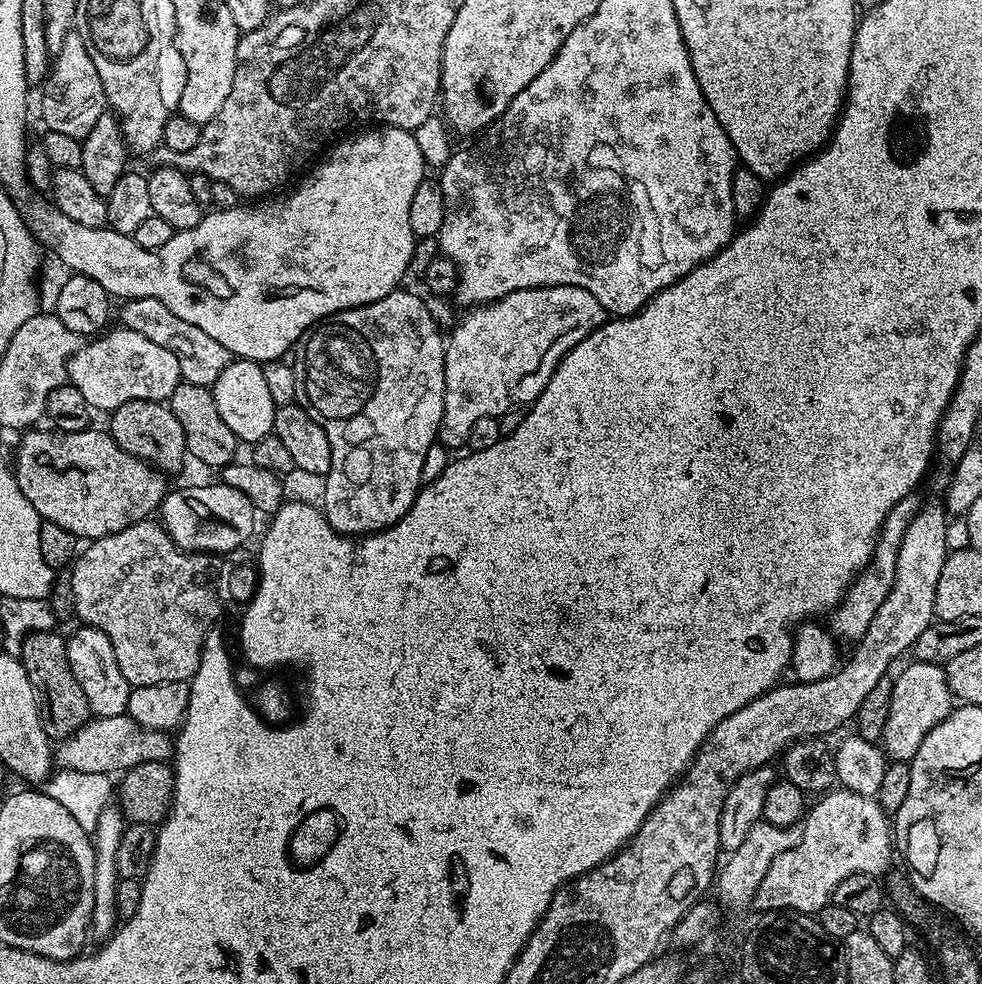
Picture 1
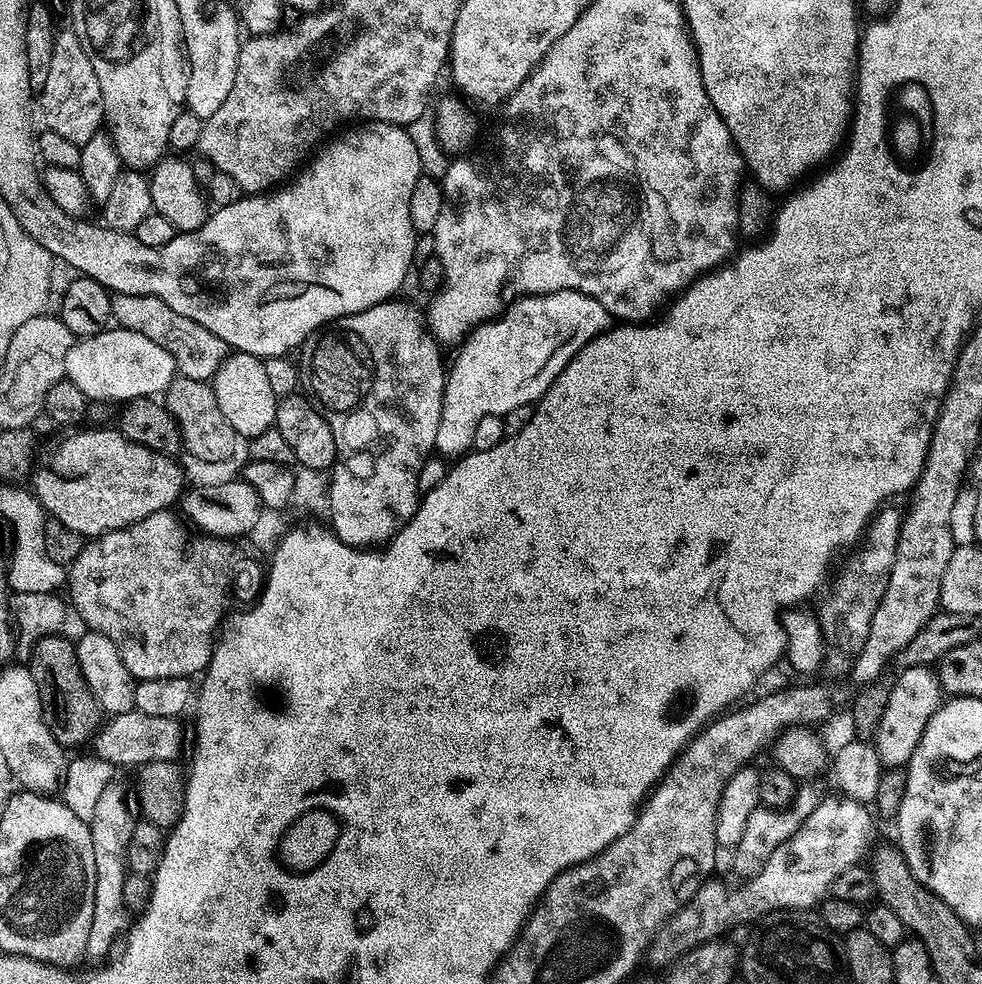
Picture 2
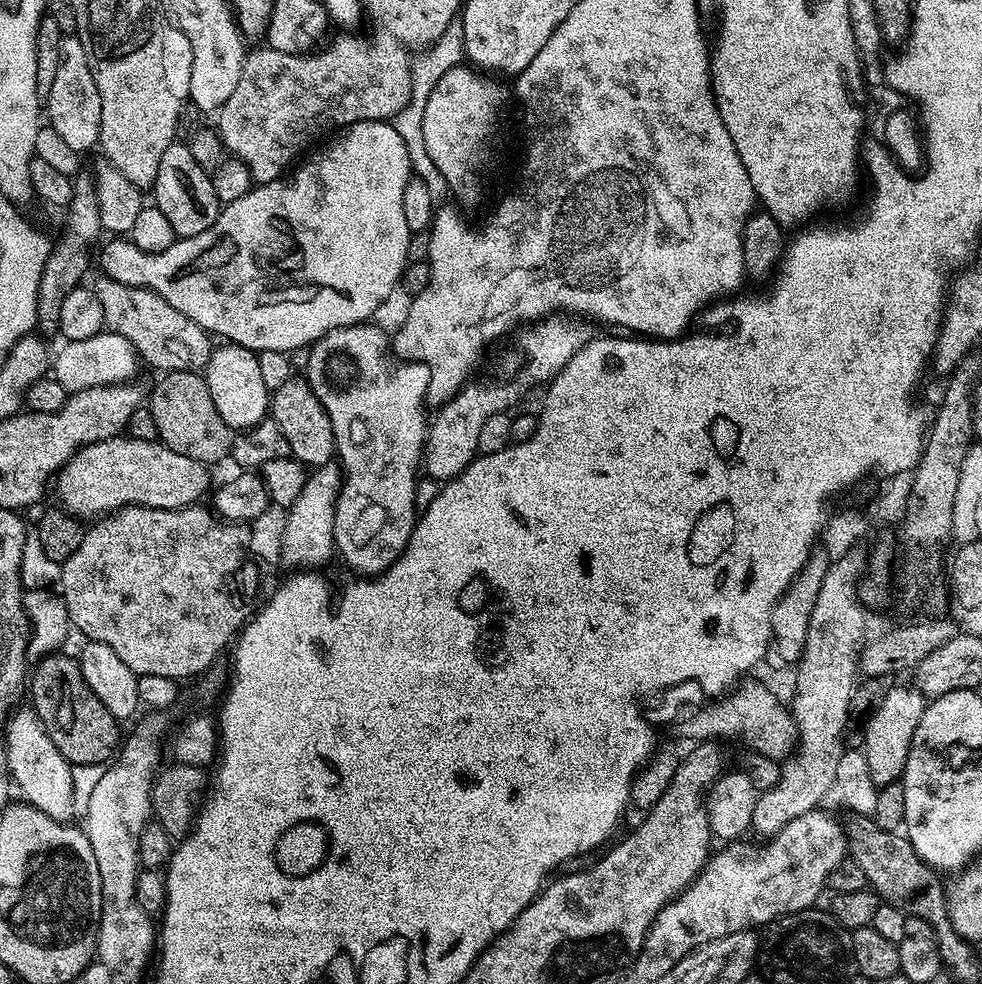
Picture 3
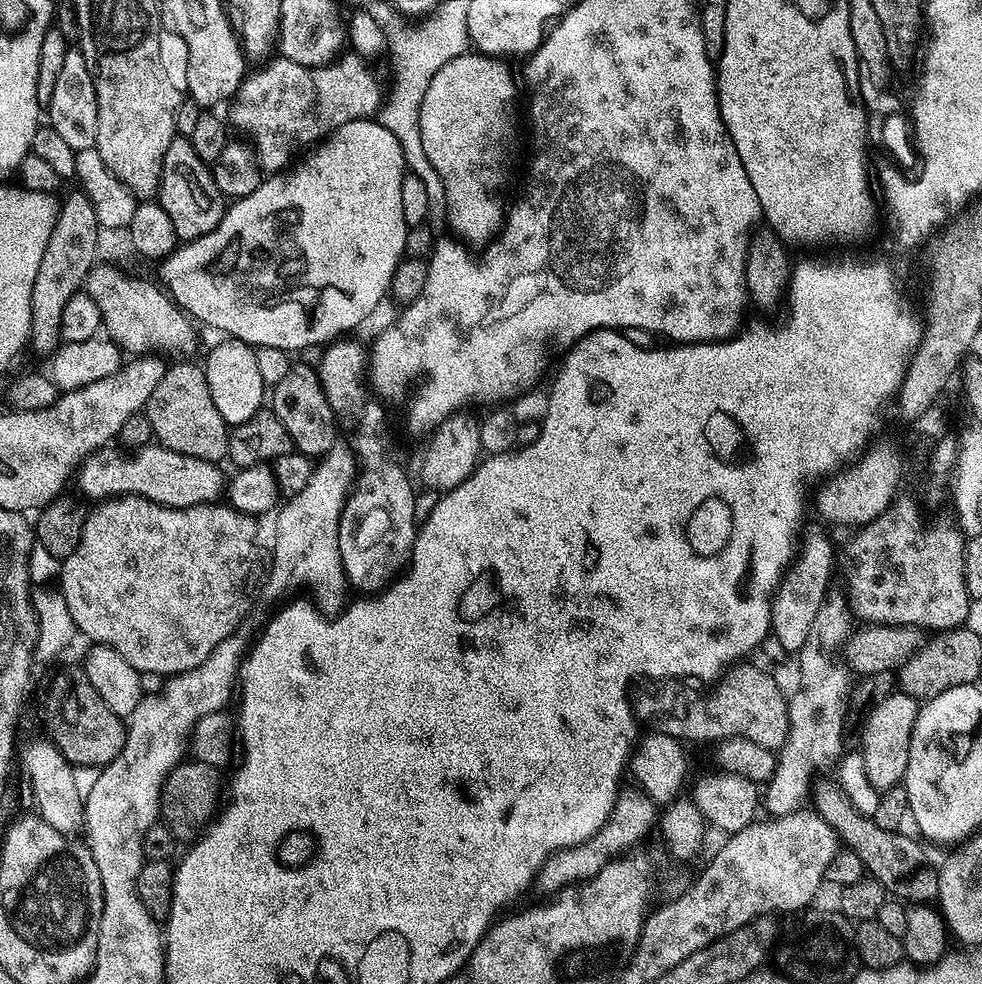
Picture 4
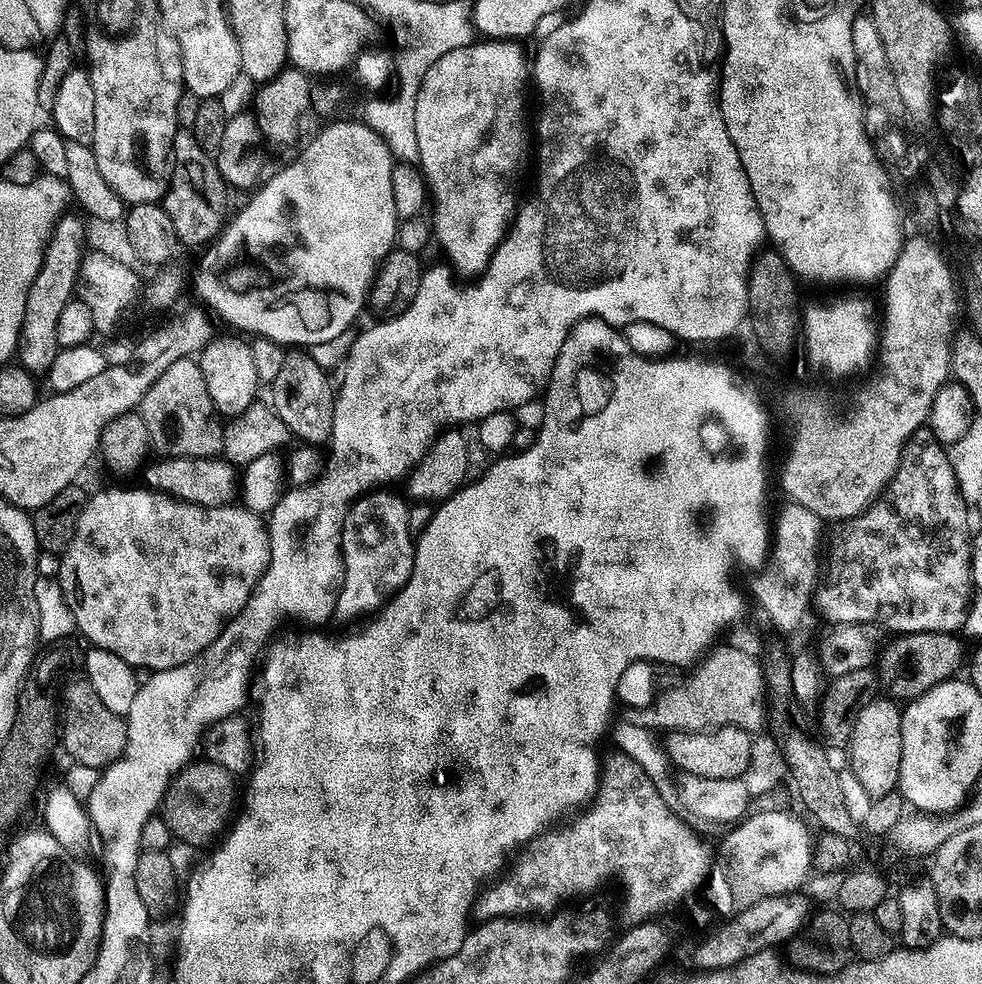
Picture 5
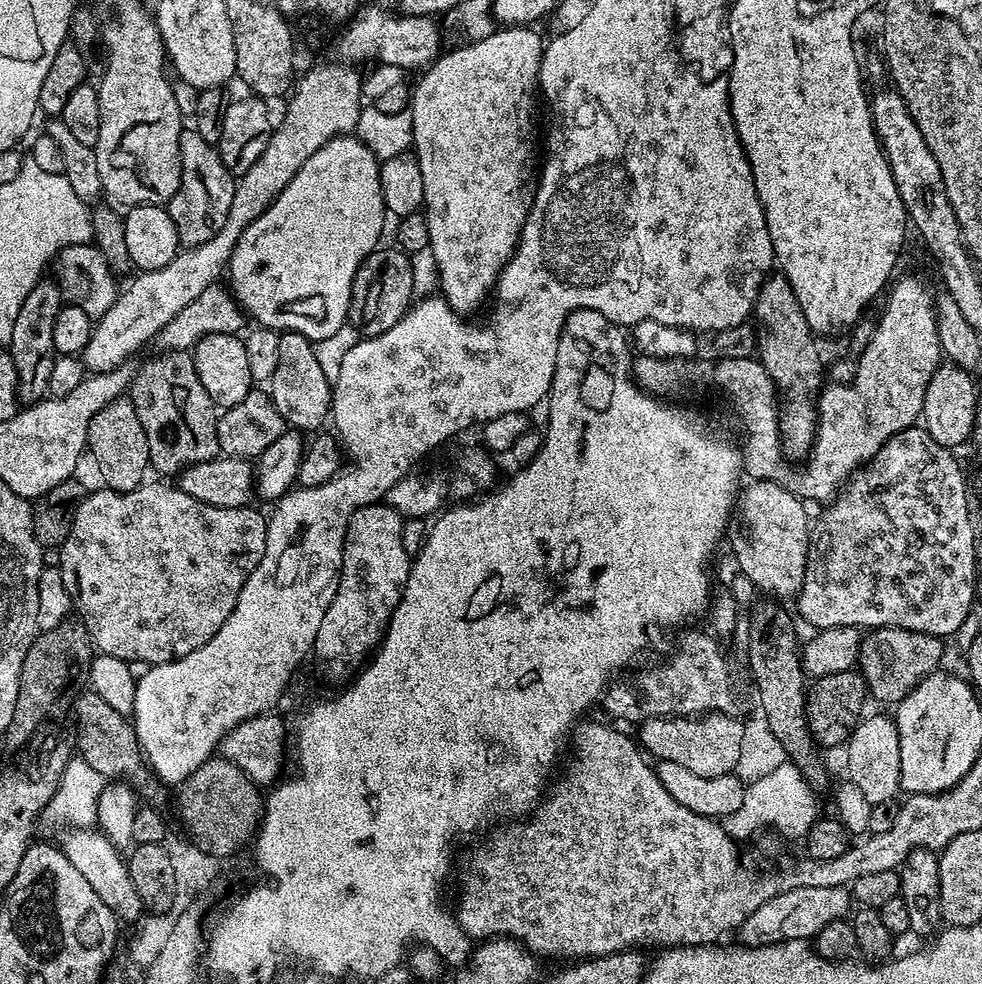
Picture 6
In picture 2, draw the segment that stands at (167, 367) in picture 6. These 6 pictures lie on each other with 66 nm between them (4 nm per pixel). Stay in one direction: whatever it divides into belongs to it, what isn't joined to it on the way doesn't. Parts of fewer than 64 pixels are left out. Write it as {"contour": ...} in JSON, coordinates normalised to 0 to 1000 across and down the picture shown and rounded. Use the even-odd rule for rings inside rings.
{"contour":[[[180,381],[165,399],[165,410],[183,438],[183,450],[188,460],[191,458],[208,472],[224,472],[239,461],[242,450],[240,438],[234,429],[230,429],[226,417],[222,417],[222,404],[218,404],[213,387]]]}

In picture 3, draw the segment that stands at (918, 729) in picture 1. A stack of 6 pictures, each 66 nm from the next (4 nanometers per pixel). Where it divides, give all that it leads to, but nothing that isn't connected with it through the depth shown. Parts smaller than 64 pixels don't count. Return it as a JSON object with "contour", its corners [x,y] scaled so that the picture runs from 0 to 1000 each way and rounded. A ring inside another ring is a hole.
{"contour":[[[909,697],[906,705],[898,712],[898,717],[890,722],[890,726],[878,741],[880,757],[878,763],[882,776],[886,778],[886,791],[890,791],[893,799],[916,793],[921,787],[923,770],[927,766],[927,758],[931,750],[931,742],[935,734],[939,734],[939,726],[943,718],[943,708],[932,699]]]}

